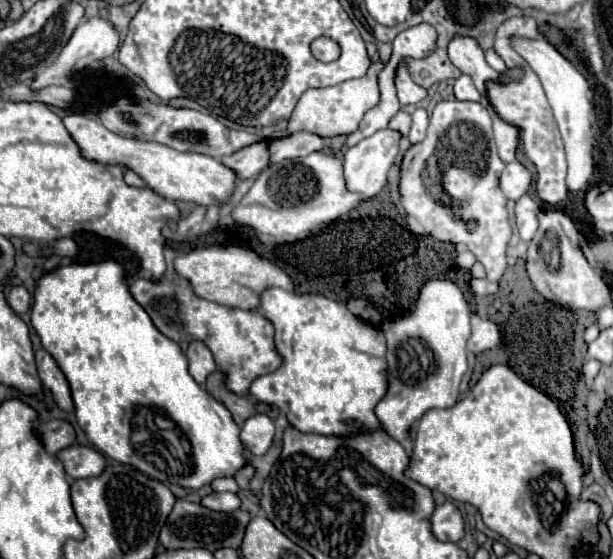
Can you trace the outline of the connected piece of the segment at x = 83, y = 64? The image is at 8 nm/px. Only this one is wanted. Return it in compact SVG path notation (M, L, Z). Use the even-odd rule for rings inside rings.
M92 17L88 21L82 21L74 35L70 37L70 41L66 43L66 47L62 49L62 53L58 55L56 63L52 63L52 67L46 67L40 75L34 77L34 81L30 83L32 91L40 91L40 87L50 87L50 85L66 85L66 83L72 83L72 77L74 73L90 67L92 63L96 61L102 61L106 57L110 57L116 49L118 49L118 33L114 29L114 25L102 17Z

